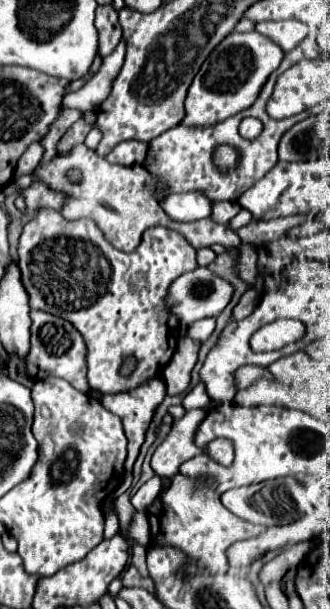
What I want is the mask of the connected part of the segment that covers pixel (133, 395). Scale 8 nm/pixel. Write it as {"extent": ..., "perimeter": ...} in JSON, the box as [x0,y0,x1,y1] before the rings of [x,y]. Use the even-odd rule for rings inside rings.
{"extent":[101,377,165,471],"perimeter":[[[153,377],[139,387],[115,395],[101,395],[101,405],[109,409],[111,413],[119,415],[123,419],[123,429],[129,439],[129,453],[125,461],[125,469],[131,471],[139,449],[145,439],[145,431],[153,419],[155,407],[163,401],[165,397],[165,381],[163,377]]]}

